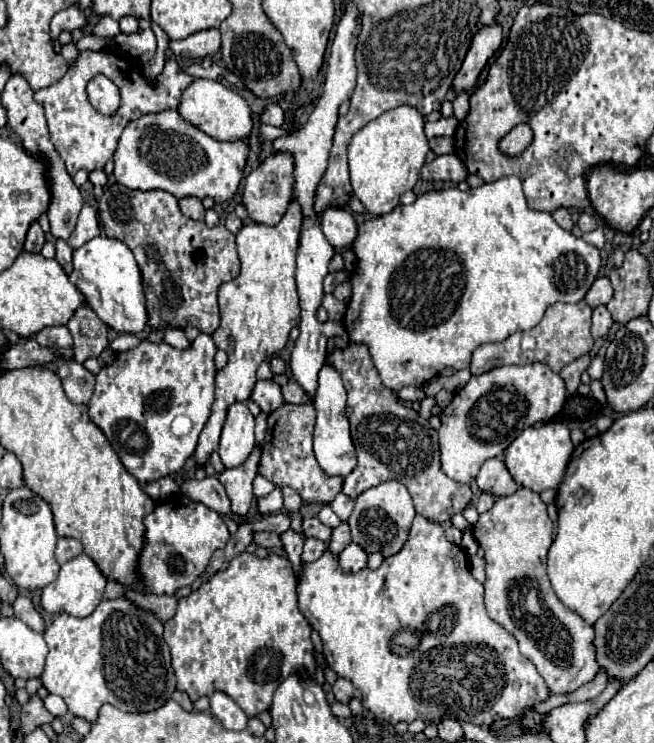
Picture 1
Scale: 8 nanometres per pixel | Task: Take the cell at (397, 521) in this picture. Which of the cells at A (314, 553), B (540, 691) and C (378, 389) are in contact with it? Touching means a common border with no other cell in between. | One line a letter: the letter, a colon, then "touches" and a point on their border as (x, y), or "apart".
A: apart
B: touches (405, 540)
C: touches (400, 482)

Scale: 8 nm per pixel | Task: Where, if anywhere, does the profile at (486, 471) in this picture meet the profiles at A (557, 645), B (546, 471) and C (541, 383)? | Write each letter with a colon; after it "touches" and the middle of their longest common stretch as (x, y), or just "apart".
A: touches (506, 495)
B: touches (509, 472)
C: touches (484, 461)

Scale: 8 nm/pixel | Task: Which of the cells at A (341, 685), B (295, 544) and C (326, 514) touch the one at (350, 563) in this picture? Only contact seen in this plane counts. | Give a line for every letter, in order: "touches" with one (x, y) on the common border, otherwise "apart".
A: apart
B: apart
C: apart

